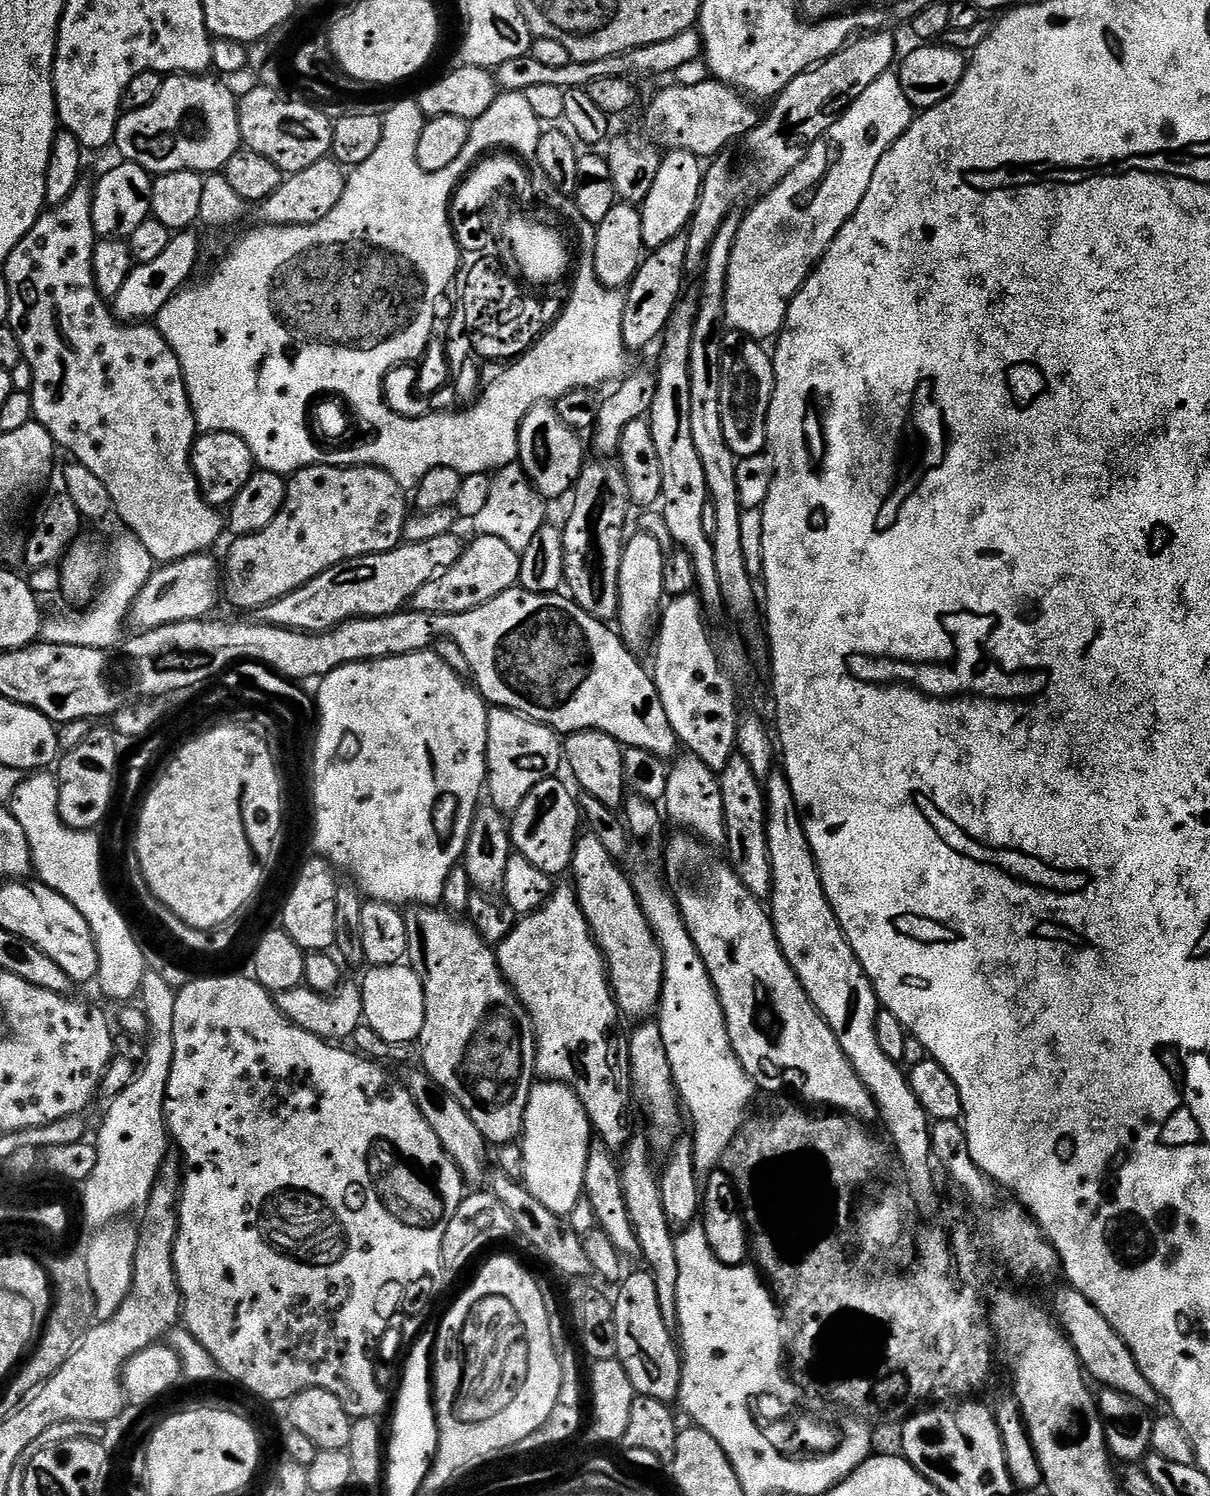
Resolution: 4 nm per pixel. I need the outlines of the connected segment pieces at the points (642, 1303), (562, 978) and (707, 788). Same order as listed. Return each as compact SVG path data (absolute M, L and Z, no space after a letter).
M646 1270L643 1271L632 1273L629 1271L619 1285L620 1293L616 1296L616 1312L614 1311L616 1322L616 1351L614 1356L615 1359L619 1360L620 1365L624 1367L626 1378L630 1378L632 1391L635 1395L658 1398L658 1402L671 1405L680 1394L680 1365L682 1357L677 1345L673 1343L673 1333L672 1336L668 1333L669 1325L663 1314L660 1313L657 1298L652 1297L652 1287L656 1284L652 1280L651 1273Z
M557 883L552 889L551 898L543 904L538 911L532 912L529 916L517 919L513 930L498 947L495 949L496 961L500 963L500 972L503 974L508 984L516 991L516 997L524 1003L524 1009L528 1011L532 1019L532 1025L536 1031L536 1072L539 1073L545 1081L555 1082L557 1084L567 1084L576 1092L576 1097L582 1102L582 1106L586 1110L586 1114L590 1118L595 1135L598 1140L605 1144L611 1150L627 1149L630 1143L628 1137L628 1092L630 1096L630 1084L626 1079L626 1072L623 1067L616 1068L616 1064L612 1061L612 1044L608 1041L608 1035L612 1032L612 1027L616 1024L616 1016L618 1017L618 1009L616 1006L616 997L612 994L612 985L608 982L608 966L604 963L604 953L600 951L600 947L596 945L596 939L592 936L592 931L588 925L588 920L582 914L582 906L576 901L576 890L571 883Z
M680 754L671 761L666 782L666 794L662 801L663 811L669 821L672 819L680 827L677 829L703 840L709 846L723 845L726 840L724 807L717 773L705 757L695 754L684 755L688 756Z

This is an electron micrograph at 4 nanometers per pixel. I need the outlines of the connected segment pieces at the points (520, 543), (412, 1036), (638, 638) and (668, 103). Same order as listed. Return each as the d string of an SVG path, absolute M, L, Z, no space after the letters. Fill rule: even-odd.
M518 462L507 464L493 473L489 499L485 503L485 508L481 509L481 513L472 518L474 532L481 536L501 538L515 552L524 552L530 546L531 539L534 538L541 526L546 522L544 507L546 507L546 504L543 497L537 494L536 489L529 482L524 468Z
M401 962L382 966L369 967L360 984L362 1006L364 1007L364 1024L391 1044L411 1045L419 1041L424 1025L424 987L411 966Z
M636 532L627 537L622 550L622 562L618 566L618 631L620 639L623 640L625 646L631 652L643 653L643 648L650 644L650 634L655 633L658 628L658 617L662 611L662 605L665 603L666 597L664 587L662 586L662 566L664 565L664 557L666 548L660 545L660 540L656 536L651 536L648 532Z
M715 78L707 79L701 84L676 84L673 88L664 88L649 102L648 113L644 116L644 128L649 133L645 133L661 149L681 148L687 152L693 152L701 158L711 158L723 152L725 148L743 141L748 132L754 130L756 125L760 123L762 116L759 111L756 113L755 106L757 107L757 105L755 103L749 102L730 85L722 84Z

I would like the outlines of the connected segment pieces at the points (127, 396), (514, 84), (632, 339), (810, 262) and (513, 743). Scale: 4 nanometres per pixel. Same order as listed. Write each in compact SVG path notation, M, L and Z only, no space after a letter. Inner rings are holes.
M78 186L56 208L48 208L41 212L38 222L14 246L10 258L2 266L2 275L10 286L10 314L8 315L7 327L18 334L18 342L24 351L24 363L30 366L34 374L32 383L32 401L34 410L32 415L35 423L40 424L52 435L52 441L61 449L69 452L71 459L77 464L86 466L103 484L112 499L112 510L115 519L120 519L124 523L123 527L129 532L133 532L150 550L150 554L156 560L157 565L163 566L176 563L192 555L207 553L220 540L220 535L225 535L226 520L219 507L206 502L206 498L200 493L200 483L192 469L192 444L196 441L198 429L196 427L196 415L192 412L192 403L186 390L186 382L182 374L182 366L174 354L174 350L166 342L166 338L159 328L148 322L125 322L116 319L116 313L106 303L104 297L98 294L96 283L94 282L94 270L92 269L92 259L94 258L94 246L97 242L94 222L92 221L92 193L91 187Z
M695 27L682 30L682 34L674 34L674 38L666 38L662 42L647 44L641 48L632 48L629 52L623 52L617 56L607 56L594 62L578 62L573 60L571 64L561 67L545 66L530 54L522 58L510 58L510 62L502 62L494 70L497 85L507 92L521 92L530 86L542 86L549 83L550 86L558 86L562 89L586 88L594 78L614 78L615 76L635 77L635 72L640 76L664 76L667 72L676 72L687 64L701 59L704 51L704 39L700 37Z
M681 234L670 238L670 242L651 249L641 259L636 277L628 285L624 297L622 338L625 348L629 350L648 348L652 343L653 347L663 337L666 322L670 322L670 314L676 303L680 301L680 297L686 288L684 285L684 268L689 267L686 258L687 249L687 235Z
M895 71L882 74L878 82L873 82L859 98L854 98L852 105L832 123L824 136L812 143L802 162L798 162L798 166L794 166L794 170L774 186L774 190L764 192L748 213L743 213L726 278L724 323L729 329L737 328L745 332L745 337L757 342L779 337L790 302L800 293L809 271L820 263L838 230L842 230L854 210L858 210L862 198L866 198L870 178L874 178L874 166L878 166L888 147L902 138L913 119L914 109L906 98L906 90L902 90L899 75Z
M493 707L488 714L488 778L486 796L490 803L503 814L511 814L522 806L522 798L538 786L538 782L551 780L562 768L562 740L547 724L534 722L528 716L521 716L508 708Z

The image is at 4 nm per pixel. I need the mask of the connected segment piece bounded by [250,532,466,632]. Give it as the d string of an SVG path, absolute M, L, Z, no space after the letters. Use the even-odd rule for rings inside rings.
M452 532L429 538L426 542L402 542L389 552L359 556L338 566L330 566L330 570L306 582L306 586L266 606L251 609L250 616L255 623L289 628L295 632L325 632L343 620L398 612L418 594L418 590L422 590L422 586L446 574L446 570L458 562L465 547L465 541L460 541Z

